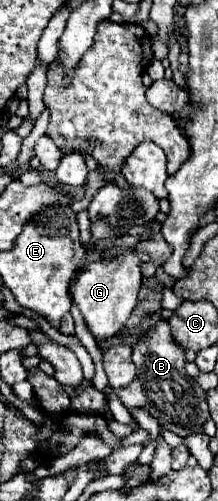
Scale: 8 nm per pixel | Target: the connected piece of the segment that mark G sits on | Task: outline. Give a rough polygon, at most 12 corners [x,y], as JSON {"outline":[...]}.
{"outline":[[145,254],[87,264],[69,286],[99,344],[135,310]]}

